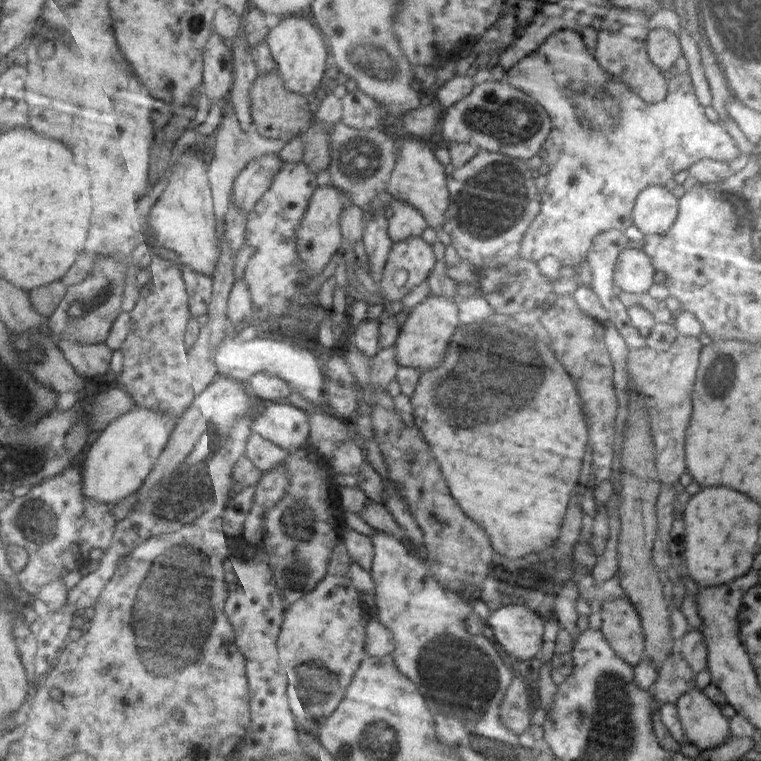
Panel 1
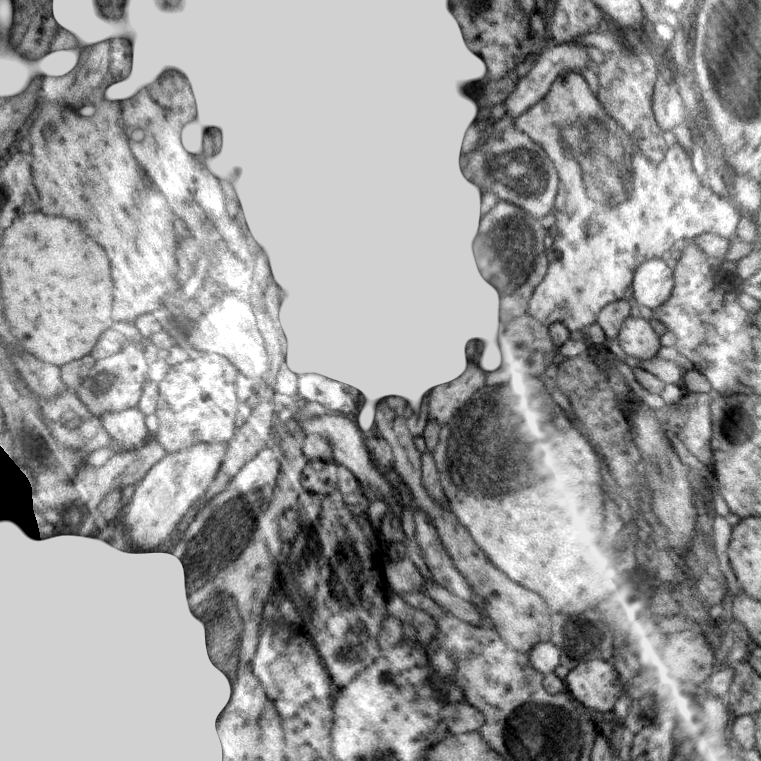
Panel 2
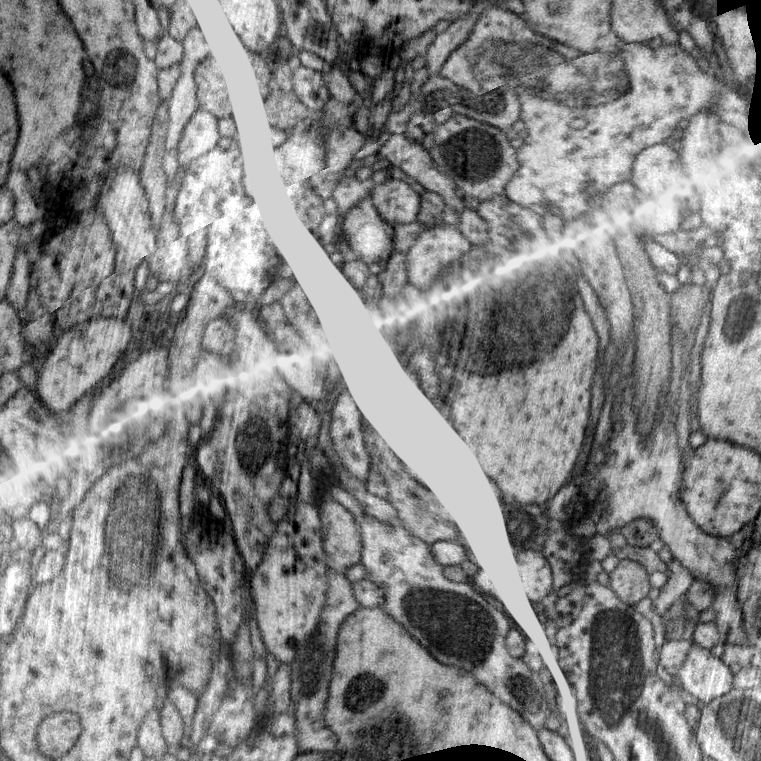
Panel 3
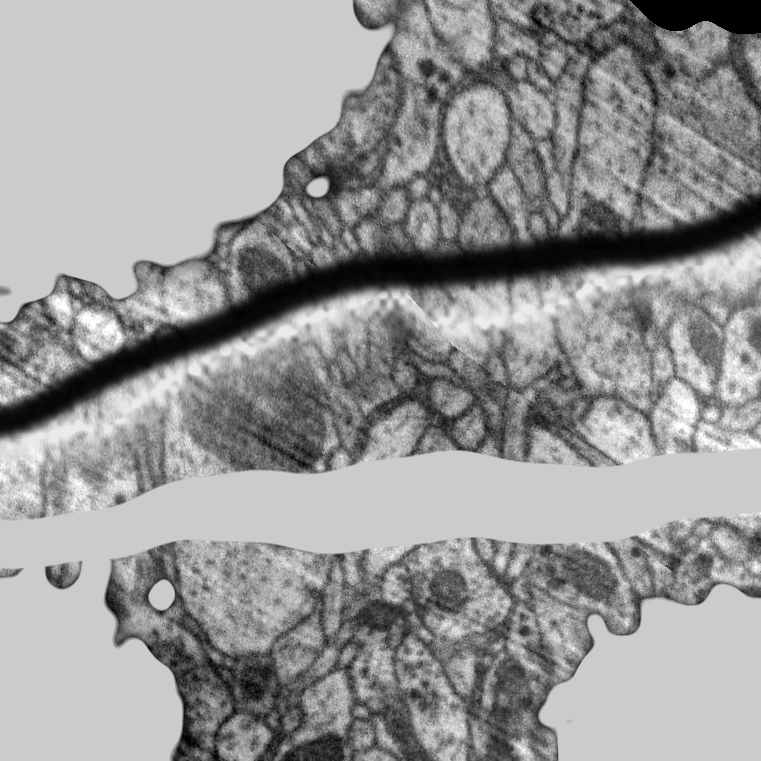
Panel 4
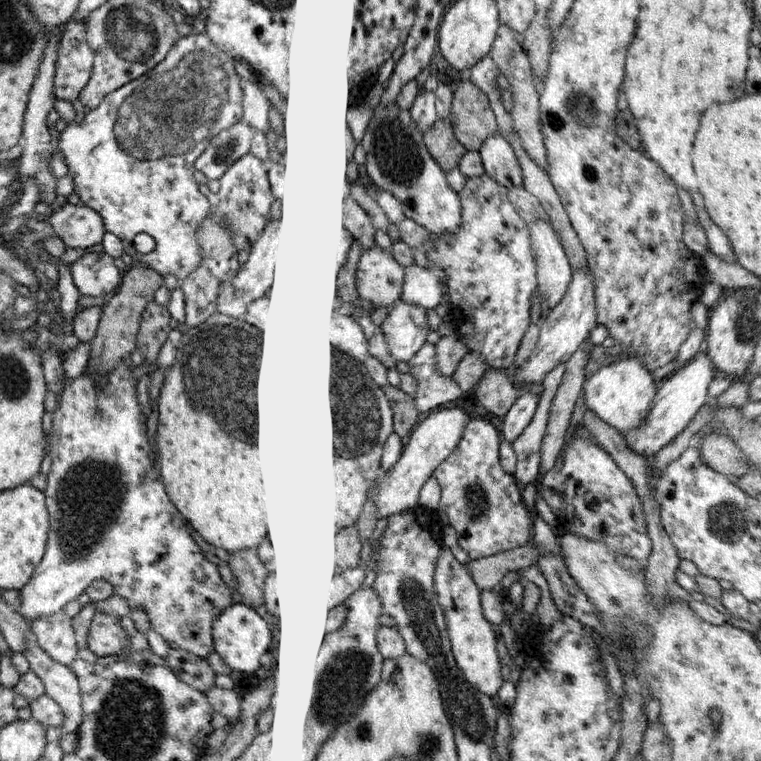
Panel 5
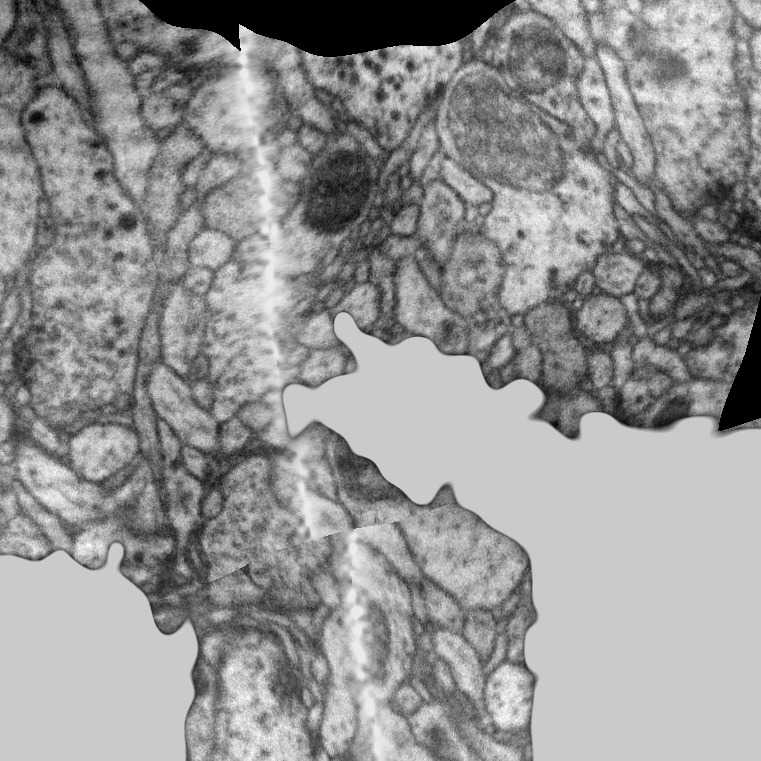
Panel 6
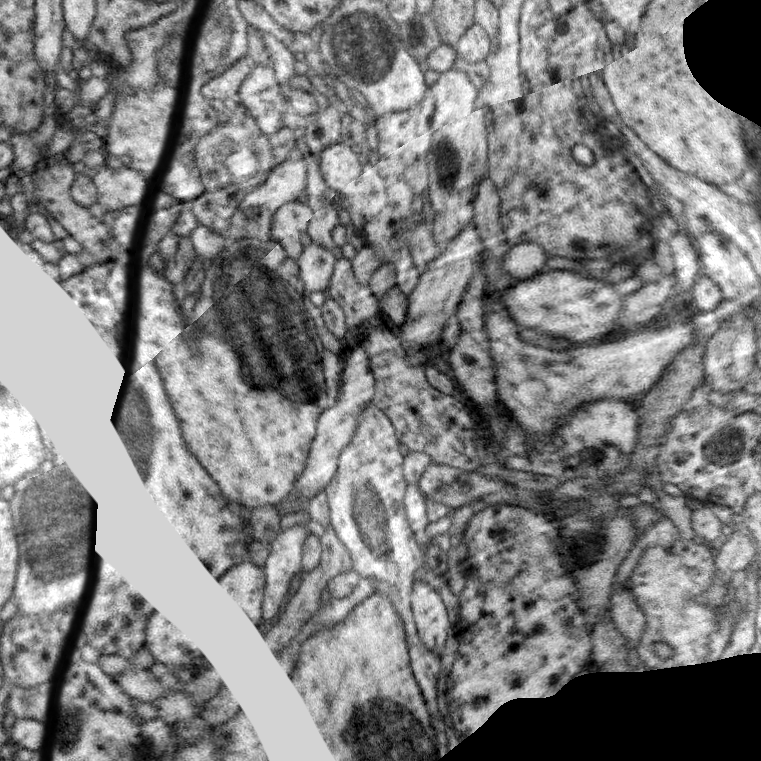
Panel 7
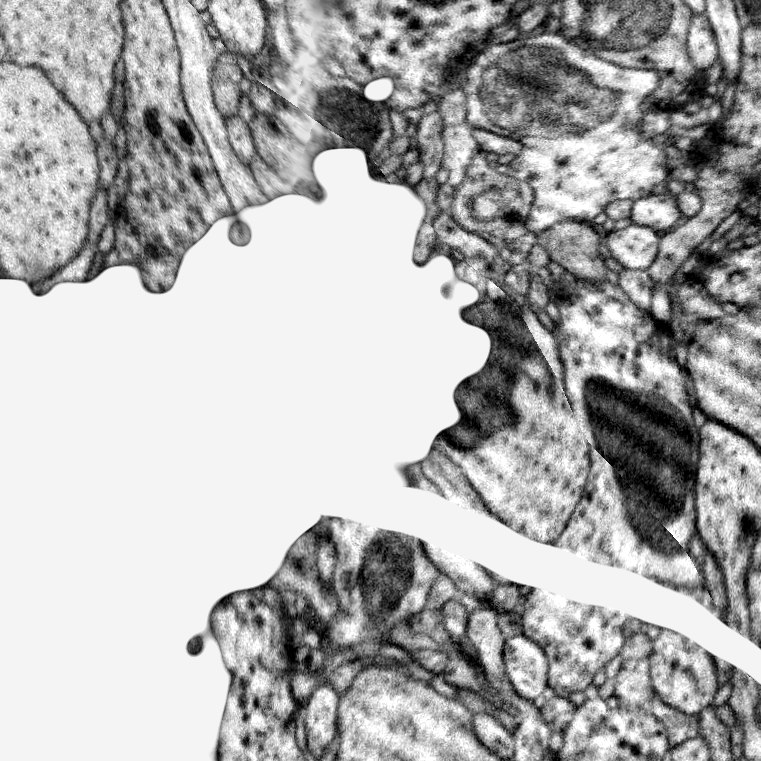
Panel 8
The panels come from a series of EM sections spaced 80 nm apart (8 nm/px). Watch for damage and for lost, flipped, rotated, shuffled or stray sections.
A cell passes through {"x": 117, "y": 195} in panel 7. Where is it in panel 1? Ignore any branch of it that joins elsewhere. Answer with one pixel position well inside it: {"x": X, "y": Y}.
{"x": 656, "y": 211}

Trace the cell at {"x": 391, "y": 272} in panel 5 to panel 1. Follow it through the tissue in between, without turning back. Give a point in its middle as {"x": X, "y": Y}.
{"x": 410, "y": 262}

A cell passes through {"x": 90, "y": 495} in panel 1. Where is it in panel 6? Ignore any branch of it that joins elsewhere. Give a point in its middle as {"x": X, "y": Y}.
{"x": 99, "y": 450}

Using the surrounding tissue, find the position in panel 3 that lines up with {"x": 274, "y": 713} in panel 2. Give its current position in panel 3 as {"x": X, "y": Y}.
{"x": 206, "y": 595}

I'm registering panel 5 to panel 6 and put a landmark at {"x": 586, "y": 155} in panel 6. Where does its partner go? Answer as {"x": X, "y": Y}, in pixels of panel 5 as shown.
{"x": 94, "y": 123}

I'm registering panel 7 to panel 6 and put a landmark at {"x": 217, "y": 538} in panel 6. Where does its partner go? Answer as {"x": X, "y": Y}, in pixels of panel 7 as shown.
{"x": 449, "y": 415}

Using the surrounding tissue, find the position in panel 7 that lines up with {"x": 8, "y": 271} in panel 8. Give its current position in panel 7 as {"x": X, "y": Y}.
{"x": 744, "y": 172}

